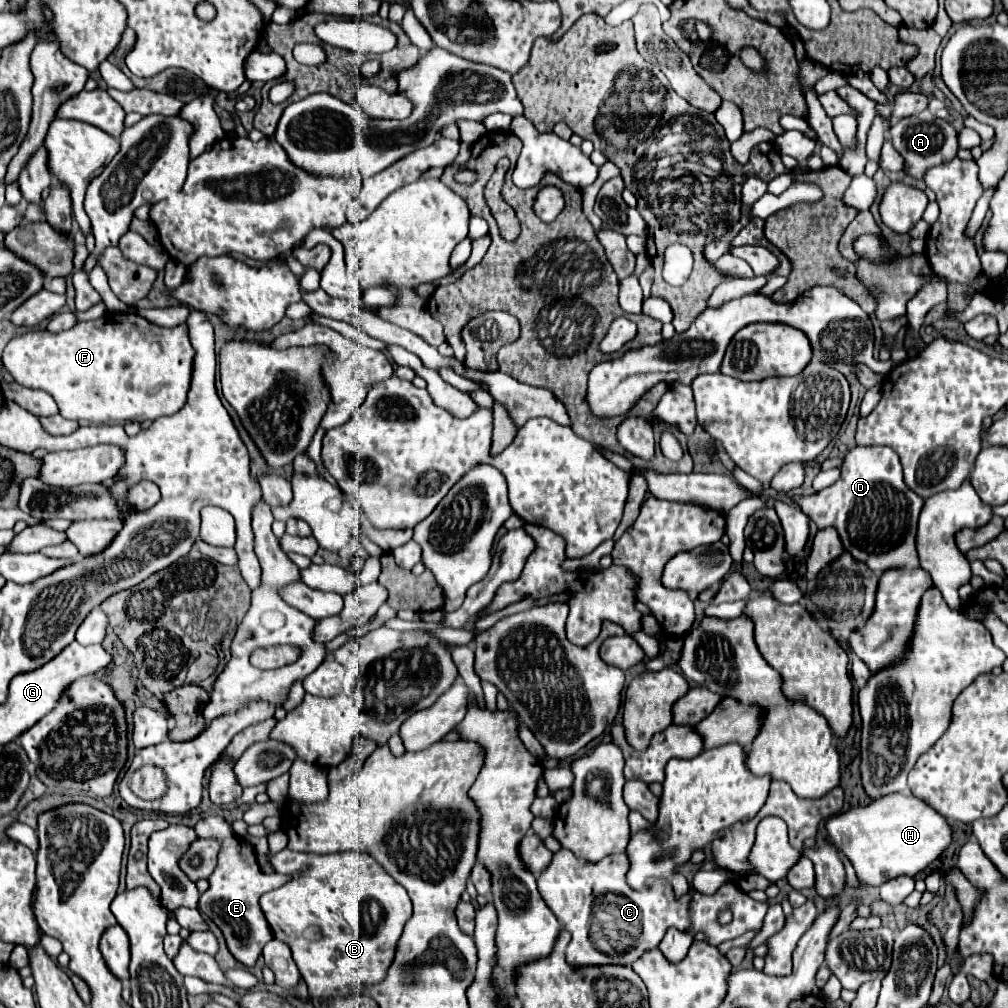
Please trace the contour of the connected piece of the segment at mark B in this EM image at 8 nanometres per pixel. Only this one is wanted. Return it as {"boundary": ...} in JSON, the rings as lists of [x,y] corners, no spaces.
{"boundary":[[[284,848],[270,858],[270,864],[276,874],[290,874],[292,878],[278,890],[266,892],[260,898],[260,908],[274,938],[290,946],[294,962],[308,984],[312,1004],[328,1004],[330,998],[354,996],[364,984],[380,984],[388,974],[404,924],[412,912],[412,902],[404,886],[390,878],[388,872],[364,852],[304,854]]]}

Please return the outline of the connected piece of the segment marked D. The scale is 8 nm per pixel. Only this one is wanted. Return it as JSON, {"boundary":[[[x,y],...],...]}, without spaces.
{"boundary":[[[854,446],[842,460],[840,478],[816,496],[798,496],[798,504],[818,528],[836,526],[844,548],[870,570],[882,574],[892,566],[918,566],[914,536],[924,500],[904,484],[900,458],[892,448]]]}

